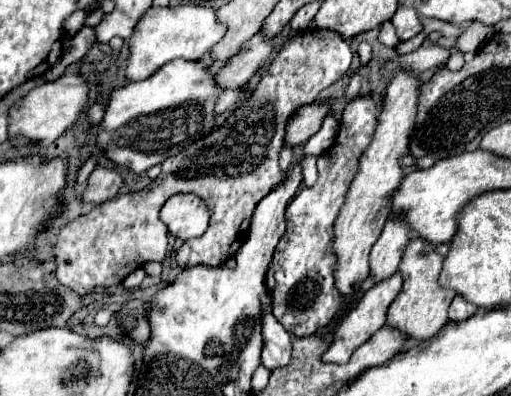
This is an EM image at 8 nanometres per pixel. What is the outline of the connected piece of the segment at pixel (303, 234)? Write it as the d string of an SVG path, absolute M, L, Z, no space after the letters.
M363 95L345 109L335 143L327 153L317 157L317 183L311 189L301 189L287 205L287 231L275 249L265 285L273 297L275 319L295 337L309 337L317 329L327 327L341 309L343 297L335 287L333 277L337 267L337 255L333 253L333 223L341 205L345 203L349 185L359 167L359 159L373 139L383 107L383 99Z

